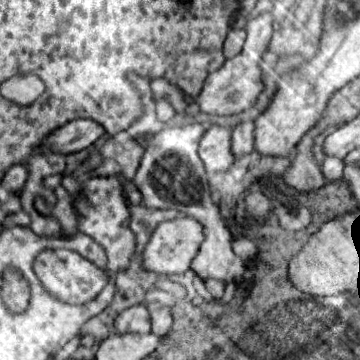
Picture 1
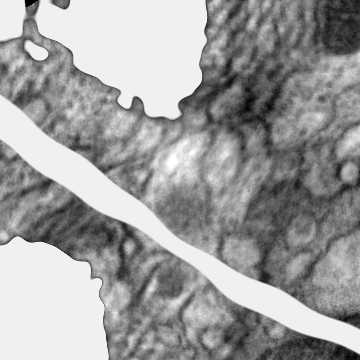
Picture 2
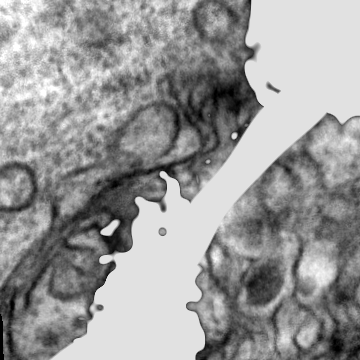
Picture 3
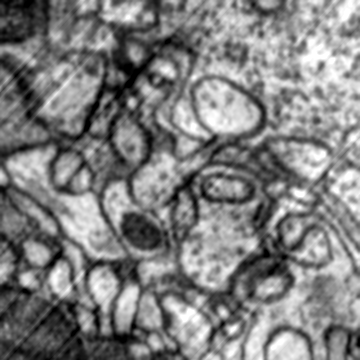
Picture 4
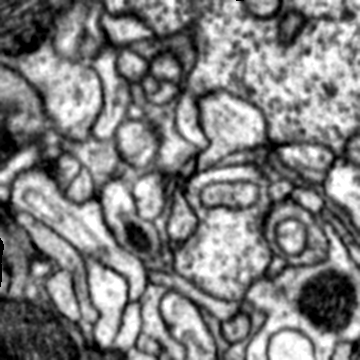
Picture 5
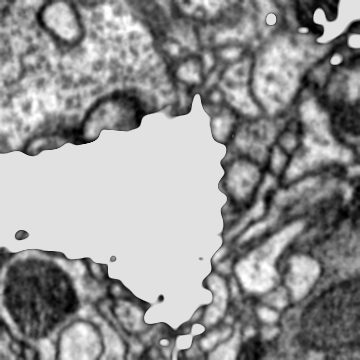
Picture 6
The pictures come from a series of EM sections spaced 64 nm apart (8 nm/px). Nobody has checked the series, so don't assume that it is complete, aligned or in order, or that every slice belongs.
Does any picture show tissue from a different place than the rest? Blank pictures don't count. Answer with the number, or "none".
none

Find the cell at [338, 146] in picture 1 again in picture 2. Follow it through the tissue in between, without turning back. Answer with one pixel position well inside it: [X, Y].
[359, 138]

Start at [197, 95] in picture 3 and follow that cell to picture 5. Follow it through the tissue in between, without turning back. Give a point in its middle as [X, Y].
[166, 66]

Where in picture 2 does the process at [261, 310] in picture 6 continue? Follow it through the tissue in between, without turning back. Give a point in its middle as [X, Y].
[212, 339]

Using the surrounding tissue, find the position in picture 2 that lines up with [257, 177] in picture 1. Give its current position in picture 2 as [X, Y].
[268, 191]

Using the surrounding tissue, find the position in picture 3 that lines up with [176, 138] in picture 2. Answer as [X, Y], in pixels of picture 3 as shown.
[212, 148]

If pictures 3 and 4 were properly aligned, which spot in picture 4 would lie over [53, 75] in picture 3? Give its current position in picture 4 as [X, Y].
[315, 38]

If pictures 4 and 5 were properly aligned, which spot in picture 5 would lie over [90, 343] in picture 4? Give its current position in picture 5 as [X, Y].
[94, 354]

